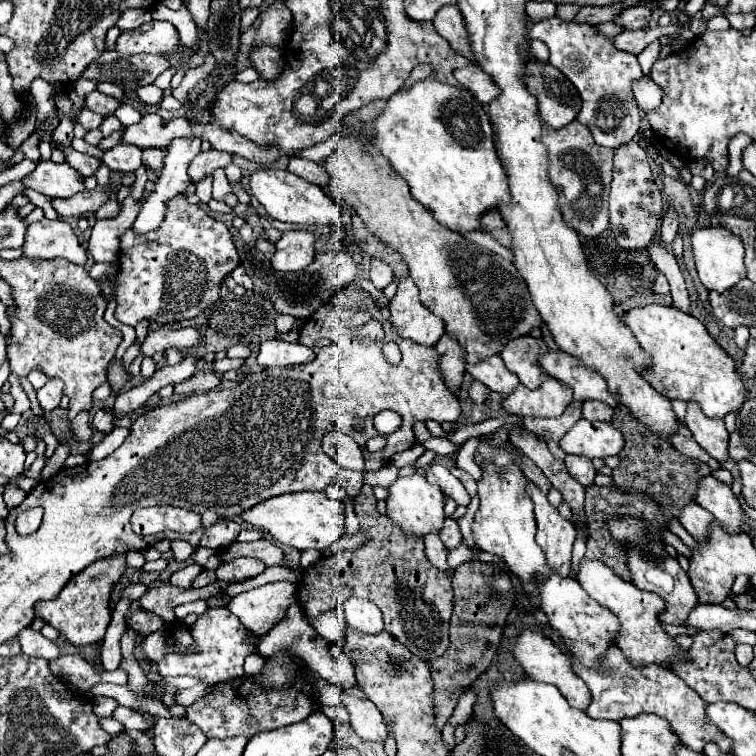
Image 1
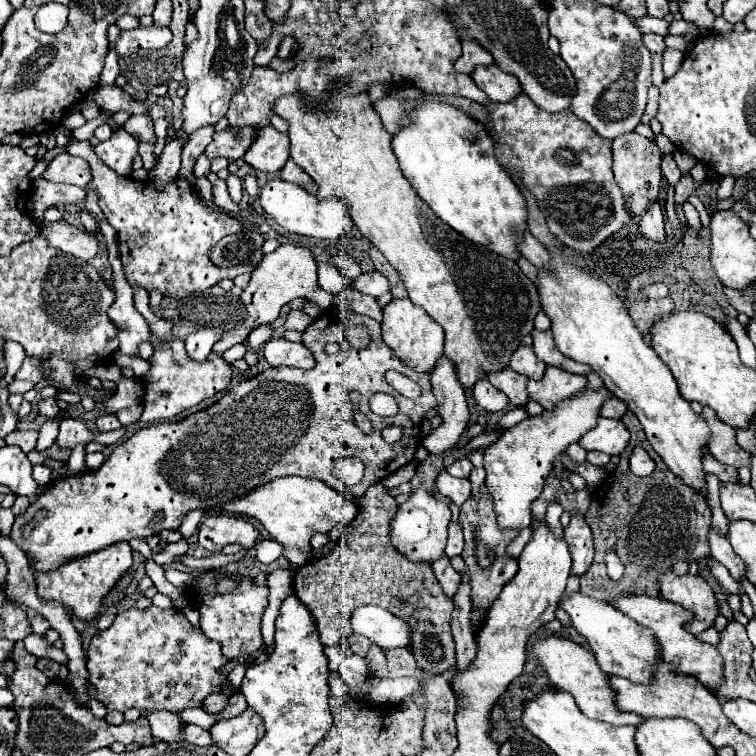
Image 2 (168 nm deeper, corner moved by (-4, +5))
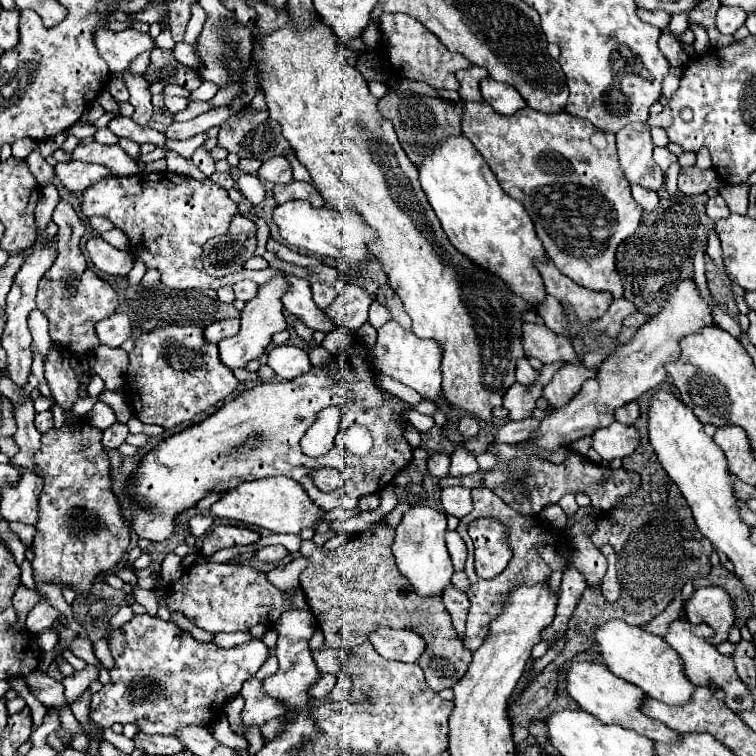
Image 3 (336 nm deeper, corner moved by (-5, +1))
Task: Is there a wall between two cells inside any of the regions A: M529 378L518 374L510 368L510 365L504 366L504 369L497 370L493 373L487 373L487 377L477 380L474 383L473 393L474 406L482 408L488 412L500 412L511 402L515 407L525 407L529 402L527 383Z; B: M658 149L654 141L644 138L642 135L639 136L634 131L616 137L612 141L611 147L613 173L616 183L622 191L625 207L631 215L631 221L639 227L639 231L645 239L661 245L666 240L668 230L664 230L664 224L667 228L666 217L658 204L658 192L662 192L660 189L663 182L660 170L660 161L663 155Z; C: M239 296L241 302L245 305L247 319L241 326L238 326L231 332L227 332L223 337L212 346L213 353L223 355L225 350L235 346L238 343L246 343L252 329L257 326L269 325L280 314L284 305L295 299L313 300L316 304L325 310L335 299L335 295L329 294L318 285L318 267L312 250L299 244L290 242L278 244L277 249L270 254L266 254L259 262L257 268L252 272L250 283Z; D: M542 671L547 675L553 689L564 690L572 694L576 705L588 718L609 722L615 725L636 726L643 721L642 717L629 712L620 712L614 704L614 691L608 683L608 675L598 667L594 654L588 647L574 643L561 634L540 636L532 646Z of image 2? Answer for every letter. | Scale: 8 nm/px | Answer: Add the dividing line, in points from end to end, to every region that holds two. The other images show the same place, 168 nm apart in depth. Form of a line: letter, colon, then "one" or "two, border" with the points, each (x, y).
A: two, border (487, 377), (499, 389), (509, 402)
B: two, border (657, 203), (653, 202), (647, 208), (637, 225)
C: one
D: one

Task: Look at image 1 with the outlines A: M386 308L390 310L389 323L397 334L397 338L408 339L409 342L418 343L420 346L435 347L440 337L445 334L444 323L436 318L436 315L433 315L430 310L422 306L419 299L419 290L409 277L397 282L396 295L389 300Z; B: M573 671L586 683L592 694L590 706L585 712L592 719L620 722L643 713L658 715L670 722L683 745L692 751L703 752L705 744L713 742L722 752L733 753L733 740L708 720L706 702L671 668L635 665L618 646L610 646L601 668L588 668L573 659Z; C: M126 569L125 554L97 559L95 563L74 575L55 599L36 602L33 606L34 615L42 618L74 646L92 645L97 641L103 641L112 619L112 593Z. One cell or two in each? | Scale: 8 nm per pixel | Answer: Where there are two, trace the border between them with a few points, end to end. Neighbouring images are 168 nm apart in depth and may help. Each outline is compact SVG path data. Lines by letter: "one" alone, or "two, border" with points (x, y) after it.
A: one
B: one
C: one

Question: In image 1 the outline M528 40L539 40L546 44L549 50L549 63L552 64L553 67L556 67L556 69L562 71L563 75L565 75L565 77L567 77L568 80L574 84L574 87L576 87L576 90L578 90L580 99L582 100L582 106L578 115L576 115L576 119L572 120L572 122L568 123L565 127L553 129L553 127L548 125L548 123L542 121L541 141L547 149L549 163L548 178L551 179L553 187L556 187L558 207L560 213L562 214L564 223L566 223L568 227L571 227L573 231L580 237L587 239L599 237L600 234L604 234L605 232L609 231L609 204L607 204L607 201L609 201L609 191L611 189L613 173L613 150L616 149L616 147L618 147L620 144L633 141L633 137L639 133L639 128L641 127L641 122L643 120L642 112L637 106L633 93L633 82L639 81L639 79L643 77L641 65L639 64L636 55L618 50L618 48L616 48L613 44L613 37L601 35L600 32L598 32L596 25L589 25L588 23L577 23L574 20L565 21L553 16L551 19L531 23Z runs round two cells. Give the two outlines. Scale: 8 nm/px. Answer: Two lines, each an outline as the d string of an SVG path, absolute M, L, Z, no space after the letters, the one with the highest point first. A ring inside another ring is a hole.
M555 16L551 19L531 23L528 40L544 42L549 50L549 63L562 71L563 75L578 90L582 106L575 120L585 125L592 133L596 144L614 150L620 144L633 141L633 137L639 133L643 120L642 112L637 106L633 93L633 82L639 81L643 77L636 55L618 50L613 44L613 37L601 35L596 25L577 23L574 20L565 21L555 18Z
M576 120L560 129L553 129L543 121L541 125L541 141L548 153L548 178L556 187L558 207L564 223L580 237L599 237L609 231L607 201L611 189L614 151L596 144L592 133Z

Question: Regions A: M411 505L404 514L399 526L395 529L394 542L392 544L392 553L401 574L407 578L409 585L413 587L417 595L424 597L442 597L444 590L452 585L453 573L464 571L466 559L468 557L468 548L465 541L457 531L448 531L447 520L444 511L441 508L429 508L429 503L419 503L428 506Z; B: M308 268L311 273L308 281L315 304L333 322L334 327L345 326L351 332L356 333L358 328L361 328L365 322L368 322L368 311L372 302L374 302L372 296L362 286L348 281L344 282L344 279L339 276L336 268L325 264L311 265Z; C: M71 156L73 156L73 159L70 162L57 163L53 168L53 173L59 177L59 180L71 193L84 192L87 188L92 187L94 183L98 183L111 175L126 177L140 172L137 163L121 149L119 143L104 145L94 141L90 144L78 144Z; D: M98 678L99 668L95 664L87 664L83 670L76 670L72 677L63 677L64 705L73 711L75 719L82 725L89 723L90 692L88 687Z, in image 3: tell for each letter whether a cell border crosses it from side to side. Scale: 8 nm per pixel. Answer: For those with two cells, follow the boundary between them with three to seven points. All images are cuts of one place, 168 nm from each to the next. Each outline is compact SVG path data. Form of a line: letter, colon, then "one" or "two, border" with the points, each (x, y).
A: two, border (448, 531), (444, 535), (444, 541), (451, 565), (456, 571)
B: two, border (343, 281), (340, 291), (322, 309)
C: two, border (71, 159), (100, 163), (112, 174)
D: two, border (87, 691), (71, 705), (71, 708)

